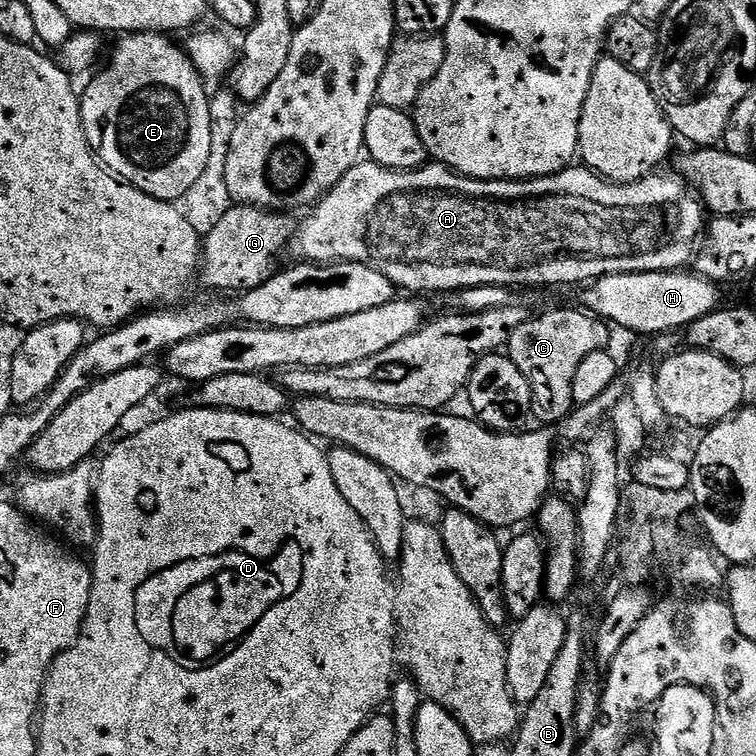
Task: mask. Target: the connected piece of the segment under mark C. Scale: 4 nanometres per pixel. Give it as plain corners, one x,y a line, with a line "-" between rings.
560,308
557,312
544,312
541,316
533,315
518,330
510,334
506,345
506,355
522,370
526,382
530,382
532,391
532,414
537,421
541,420
541,425
552,426
567,421
574,411
574,374
578,371
578,366
582,366
586,354
605,351
608,345
609,325
598,316
593,316
587,311
579,310
575,312
572,308

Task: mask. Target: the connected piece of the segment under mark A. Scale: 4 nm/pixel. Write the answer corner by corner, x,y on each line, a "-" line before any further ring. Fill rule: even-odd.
361,162
354,165
347,174
338,181
332,189
324,195
323,200
315,205
307,213
308,221
304,225
299,225
298,228
298,244
300,240
300,252
305,261
308,262
339,262
341,260
350,260
355,264
368,264
374,270
378,270
382,274
386,274
386,278
390,278
390,282
396,285
397,289
406,291
408,294
420,294
416,292
444,292
447,288
456,288
455,290
463,290
466,288
476,288
480,284
495,284
497,286
513,286
512,284
580,284
599,280
601,276
619,276
622,272
671,272
673,270
680,270
685,267
684,264
692,256
692,251
696,248
696,239
702,236
706,228
706,209
704,201
698,195
695,188
688,183
687,179
676,176
660,177
660,174
652,174
643,180
635,180
632,184
617,184
611,180
605,180
596,172
592,171
587,166
565,166
561,172
556,172
552,176
534,176
530,180
476,180
473,176
463,176
461,172
454,172
451,168
444,167
439,162
429,162
423,168
415,168
412,172
395,172
393,168
383,168
380,164
373,164
371,162

